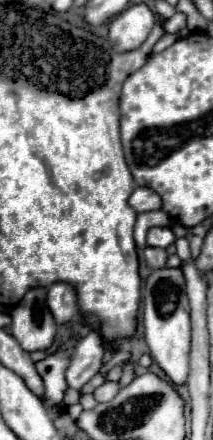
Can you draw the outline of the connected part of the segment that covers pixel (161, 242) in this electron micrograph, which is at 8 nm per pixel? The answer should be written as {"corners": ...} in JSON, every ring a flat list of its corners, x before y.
{"corners":[[155,226,147,232,147,246,157,246,157,248,167,248,169,244,175,242,175,234,171,228,161,228]]}

